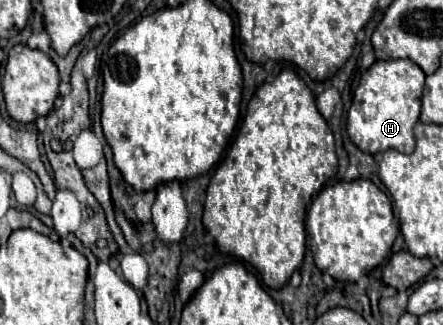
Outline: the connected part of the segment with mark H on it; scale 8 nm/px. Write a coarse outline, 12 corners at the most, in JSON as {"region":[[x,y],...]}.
{"region":[[379,60],[347,116],[369,154],[415,150],[423,70]]}

